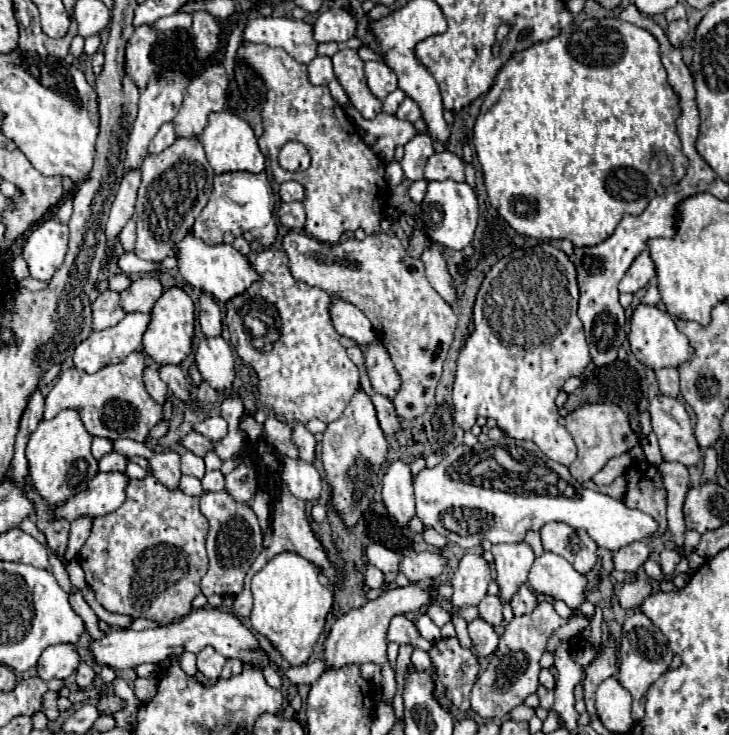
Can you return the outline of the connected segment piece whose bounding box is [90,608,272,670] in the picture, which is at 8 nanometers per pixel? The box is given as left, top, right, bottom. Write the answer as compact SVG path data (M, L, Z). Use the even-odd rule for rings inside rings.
M200 608L192 610L186 618L180 622L172 622L168 626L158 626L154 630L110 630L104 638L90 642L90 652L98 664L106 664L114 670L126 670L136 668L144 662L162 662L166 658L178 658L186 650L200 652L202 648L212 646L218 654L226 658L238 658L250 668L262 670L272 664L270 654L260 648L258 638L242 624L240 618L236 618L232 612L226 610L212 610L212 608Z

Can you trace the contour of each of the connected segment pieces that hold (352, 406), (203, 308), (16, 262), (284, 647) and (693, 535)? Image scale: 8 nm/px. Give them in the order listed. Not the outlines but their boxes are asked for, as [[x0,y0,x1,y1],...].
[[322,388,388,528],[200,294,222,338],[12,254,28,280],[250,552,334,666],[674,530,700,554]]

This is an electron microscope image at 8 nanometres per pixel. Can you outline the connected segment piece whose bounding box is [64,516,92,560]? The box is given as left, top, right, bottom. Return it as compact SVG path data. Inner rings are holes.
M84 516L84 518L78 518L72 522L72 528L70 528L70 540L68 540L68 548L64 552L64 558L66 560L72 560L76 558L76 554L80 552L80 548L84 546L88 534L90 534L90 528L92 528L92 518Z

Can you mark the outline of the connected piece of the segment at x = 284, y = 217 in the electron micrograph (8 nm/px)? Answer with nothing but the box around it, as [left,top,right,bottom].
[278,202,304,232]

